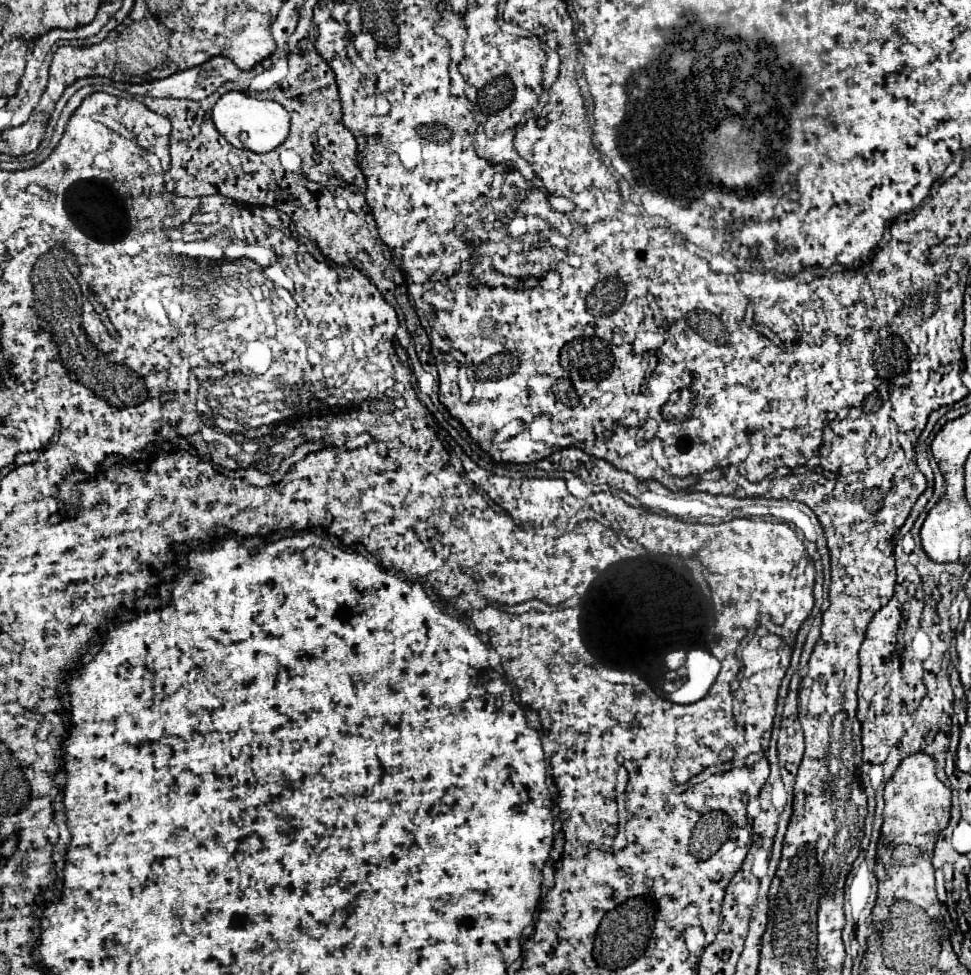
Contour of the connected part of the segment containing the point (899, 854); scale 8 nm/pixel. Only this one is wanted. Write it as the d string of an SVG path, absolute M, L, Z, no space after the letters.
M915 753L903 759L891 781L885 785L881 835L889 835L889 841L879 841L875 859L879 893L873 907L873 931L881 931L881 923L885 923L889 907L893 907L893 903L897 903L901 897L907 897L913 907L929 911L929 915L941 915L941 903L935 895L935 869L931 867L931 857L937 835L949 825L949 819L951 789L937 779L935 759L927 753Z

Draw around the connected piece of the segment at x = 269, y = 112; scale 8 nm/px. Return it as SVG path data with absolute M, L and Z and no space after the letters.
M229 91L213 107L213 123L217 131L237 149L267 153L277 149L289 135L289 113L275 101L261 101L241 91Z

